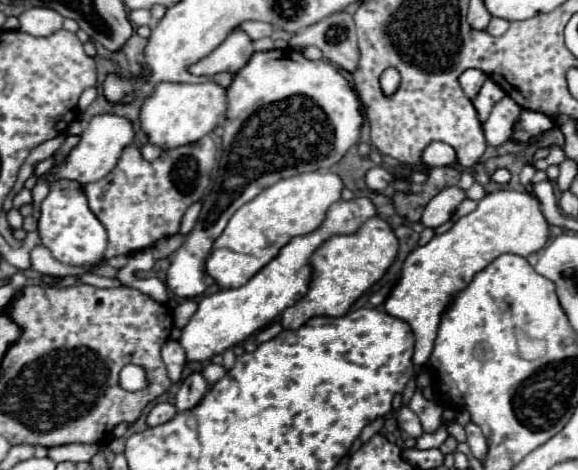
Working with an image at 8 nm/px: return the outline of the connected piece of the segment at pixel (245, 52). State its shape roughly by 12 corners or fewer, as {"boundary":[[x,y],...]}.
{"boundary":[[241,29],[205,59],[193,75],[237,73],[253,55],[253,41]]}

